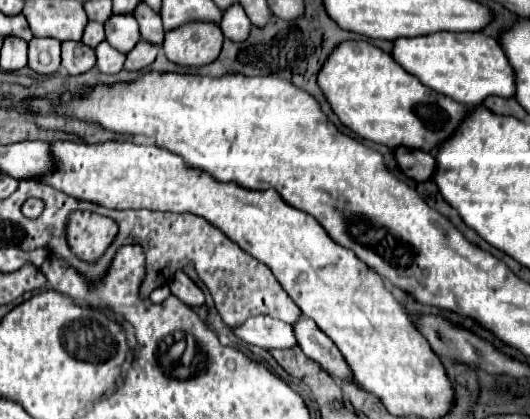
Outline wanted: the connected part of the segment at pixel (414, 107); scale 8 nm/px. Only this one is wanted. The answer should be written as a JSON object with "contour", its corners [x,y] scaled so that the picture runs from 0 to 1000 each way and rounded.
{"contour":[[[689,95],[636,105],[598,172],[598,196],[647,301],[689,334],[734,353],[764,348],[817,363],[828,339],[858,315],[881,267],[881,253],[809,215],[768,177],[730,124]]]}

